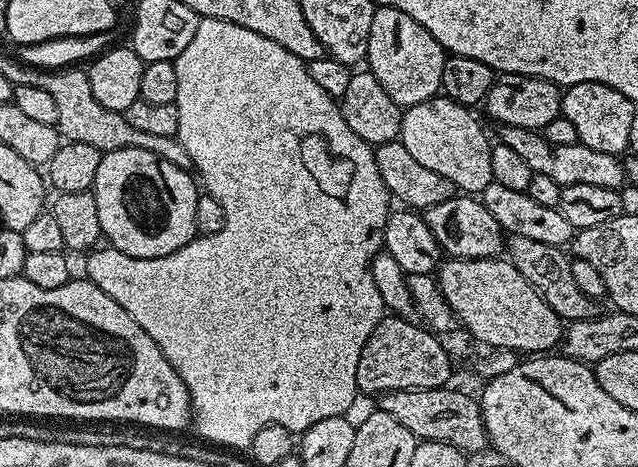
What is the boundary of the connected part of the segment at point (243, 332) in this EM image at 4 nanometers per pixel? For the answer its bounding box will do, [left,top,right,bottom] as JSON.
[85,17,393,451]

